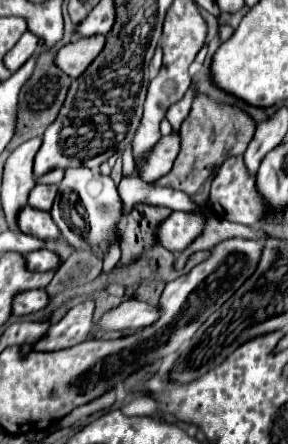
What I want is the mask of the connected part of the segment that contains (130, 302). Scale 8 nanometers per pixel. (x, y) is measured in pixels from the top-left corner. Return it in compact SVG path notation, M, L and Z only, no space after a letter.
M127 298L117 308L103 314L103 318L97 324L105 330L129 330L129 328L149 326L155 320L157 320L157 306Z

